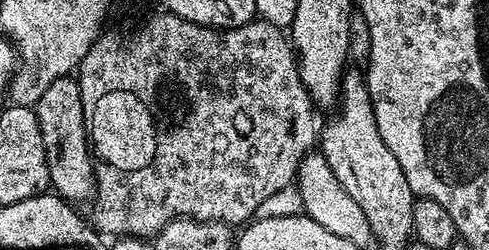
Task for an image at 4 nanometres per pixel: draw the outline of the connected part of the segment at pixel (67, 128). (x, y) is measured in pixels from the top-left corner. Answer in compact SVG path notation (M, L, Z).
M73 75L56 78L56 82L52 82L48 90L44 90L44 94L40 94L36 111L40 134L44 138L50 188L67 202L89 201L96 191L96 185L92 149L88 141L84 106L77 79Z

